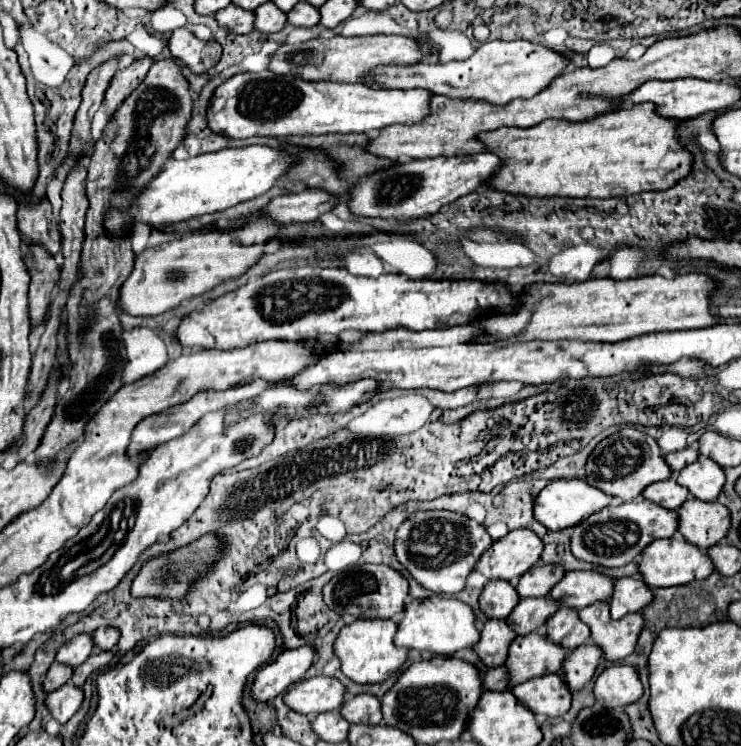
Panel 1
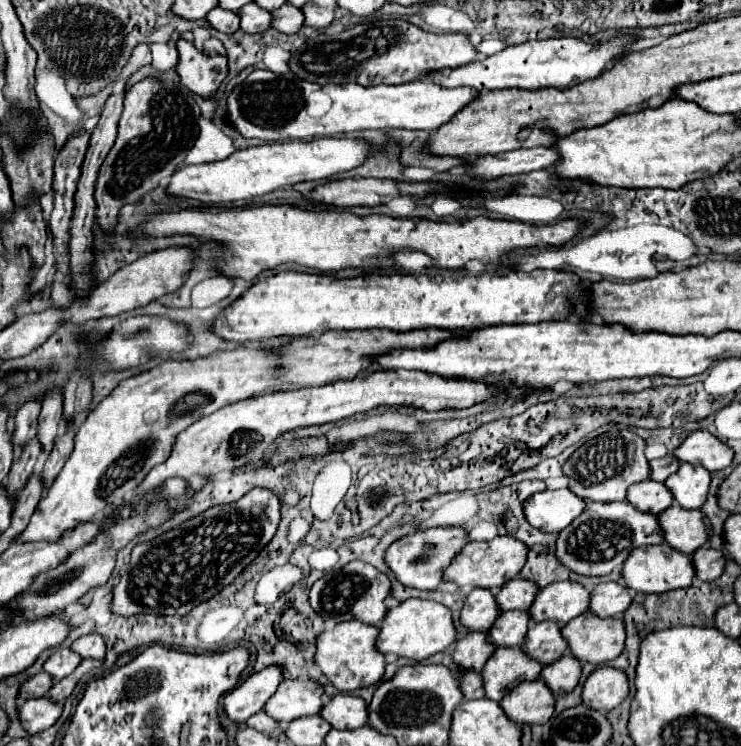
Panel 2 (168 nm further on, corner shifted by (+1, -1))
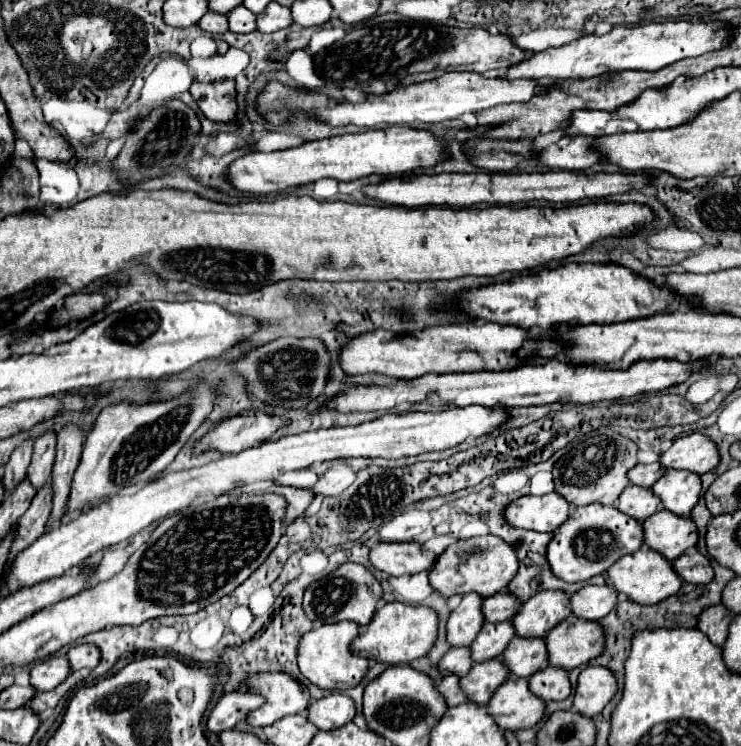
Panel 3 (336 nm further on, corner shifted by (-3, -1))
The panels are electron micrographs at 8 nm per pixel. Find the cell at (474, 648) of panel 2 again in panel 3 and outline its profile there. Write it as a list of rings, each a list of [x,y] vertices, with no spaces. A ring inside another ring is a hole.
[[[451,647],[439,661],[439,669],[445,675],[455,673],[461,677],[461,675],[467,675],[471,667],[473,667],[473,659],[469,653],[469,647]]]

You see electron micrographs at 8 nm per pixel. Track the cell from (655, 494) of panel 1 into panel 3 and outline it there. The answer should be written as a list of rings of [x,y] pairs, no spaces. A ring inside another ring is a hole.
[[[631,485],[631,487],[627,487],[621,493],[617,507],[623,513],[631,515],[633,519],[645,521],[647,517],[651,517],[653,513],[659,511],[661,499],[657,499],[657,495],[651,489],[645,489],[645,487],[639,487],[639,485]]]

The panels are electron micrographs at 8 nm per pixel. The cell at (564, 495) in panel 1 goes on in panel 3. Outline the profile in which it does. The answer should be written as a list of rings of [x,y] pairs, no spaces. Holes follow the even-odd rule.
[[[549,493],[549,495],[525,495],[517,501],[513,501],[507,509],[505,509],[505,519],[513,525],[513,527],[521,527],[521,529],[533,529],[533,531],[547,531],[553,533],[557,531],[567,519],[569,519],[569,503],[563,495],[559,493]]]

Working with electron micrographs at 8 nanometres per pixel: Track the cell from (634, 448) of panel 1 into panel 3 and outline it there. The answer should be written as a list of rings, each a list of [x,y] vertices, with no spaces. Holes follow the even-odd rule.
[[[609,431],[603,435],[589,437],[569,449],[555,465],[553,465],[553,479],[555,491],[561,493],[571,505],[617,505],[619,495],[625,487],[631,485],[627,473],[637,465],[637,445],[619,435],[617,431]]]

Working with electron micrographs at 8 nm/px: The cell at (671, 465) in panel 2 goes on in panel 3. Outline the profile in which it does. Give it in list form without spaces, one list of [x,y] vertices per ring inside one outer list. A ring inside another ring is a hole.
[[[649,463],[649,465],[637,465],[633,467],[633,471],[629,471],[629,479],[635,485],[641,487],[653,487],[653,483],[665,473],[665,467],[661,467],[661,463]]]

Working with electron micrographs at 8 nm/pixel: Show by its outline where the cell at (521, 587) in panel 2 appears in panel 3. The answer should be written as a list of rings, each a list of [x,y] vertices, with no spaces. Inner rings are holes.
[[[501,591],[483,601],[485,621],[491,621],[491,623],[513,619],[519,609],[521,609],[521,601],[509,591]]]

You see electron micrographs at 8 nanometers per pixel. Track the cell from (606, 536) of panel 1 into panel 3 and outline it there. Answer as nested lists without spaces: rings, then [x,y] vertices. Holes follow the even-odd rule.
[[[585,505],[575,507],[569,519],[559,527],[547,547],[547,555],[549,565],[559,579],[567,583],[577,583],[605,573],[613,563],[619,561],[621,555],[633,553],[641,549],[641,545],[643,525],[637,519],[621,513],[613,505]]]

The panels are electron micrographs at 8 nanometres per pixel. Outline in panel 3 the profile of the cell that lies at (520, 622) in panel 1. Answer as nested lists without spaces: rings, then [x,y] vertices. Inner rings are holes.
[[[511,621],[505,623],[485,623],[477,639],[471,643],[471,657],[475,663],[487,661],[491,657],[499,657],[501,651],[515,637],[515,629]]]

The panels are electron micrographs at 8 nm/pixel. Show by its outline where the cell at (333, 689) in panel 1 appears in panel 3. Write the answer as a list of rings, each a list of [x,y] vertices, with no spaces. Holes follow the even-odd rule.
[[[261,673],[261,675],[253,675],[249,681],[245,681],[245,687],[251,687],[251,691],[263,695],[267,699],[267,703],[263,707],[259,707],[257,711],[253,711],[249,715],[249,721],[251,725],[255,727],[265,727],[265,725],[271,725],[287,715],[297,715],[297,713],[305,713],[309,709],[309,703],[311,703],[311,693],[307,689],[303,689],[299,685],[297,679],[293,679],[291,675],[287,673]]]

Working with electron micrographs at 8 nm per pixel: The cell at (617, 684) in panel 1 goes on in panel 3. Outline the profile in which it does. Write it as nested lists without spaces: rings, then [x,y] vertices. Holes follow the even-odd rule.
[[[593,665],[581,671],[575,689],[575,707],[585,717],[595,717],[617,695],[617,677],[605,667]]]

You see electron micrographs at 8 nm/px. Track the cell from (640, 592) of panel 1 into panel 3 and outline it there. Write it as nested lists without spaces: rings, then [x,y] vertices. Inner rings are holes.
[[[587,585],[579,589],[575,595],[571,595],[573,615],[587,621],[603,619],[605,615],[609,615],[609,611],[617,607],[617,603],[619,603],[617,591],[609,585],[603,585],[603,587]]]

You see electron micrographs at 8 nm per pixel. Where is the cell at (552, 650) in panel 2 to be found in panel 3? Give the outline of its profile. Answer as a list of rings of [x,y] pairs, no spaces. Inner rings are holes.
[[[515,637],[503,651],[503,661],[515,677],[531,677],[549,663],[547,645],[543,639]]]

